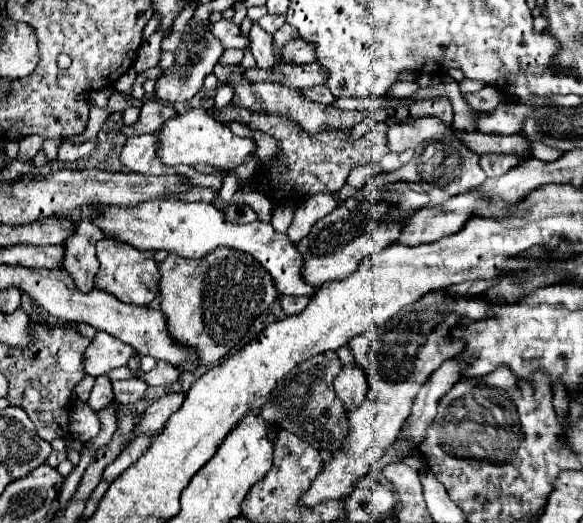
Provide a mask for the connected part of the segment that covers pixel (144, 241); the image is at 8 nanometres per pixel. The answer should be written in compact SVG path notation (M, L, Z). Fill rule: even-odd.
M151 199L145 203L139 203L135 207L119 207L119 205L105 205L99 207L101 213L95 217L95 225L107 235L115 237L117 241L123 241L135 249L165 249L171 253L177 253L181 257L199 259L207 253L211 253L215 247L233 247L245 253L251 253L275 279L277 291L281 295L305 295L311 297L317 287L309 285L301 277L303 267L303 255L297 251L295 243L289 241L285 233L277 233L271 223L251 221L245 225L237 225L231 221L225 221L223 213L215 209L211 203L185 203L179 199Z

